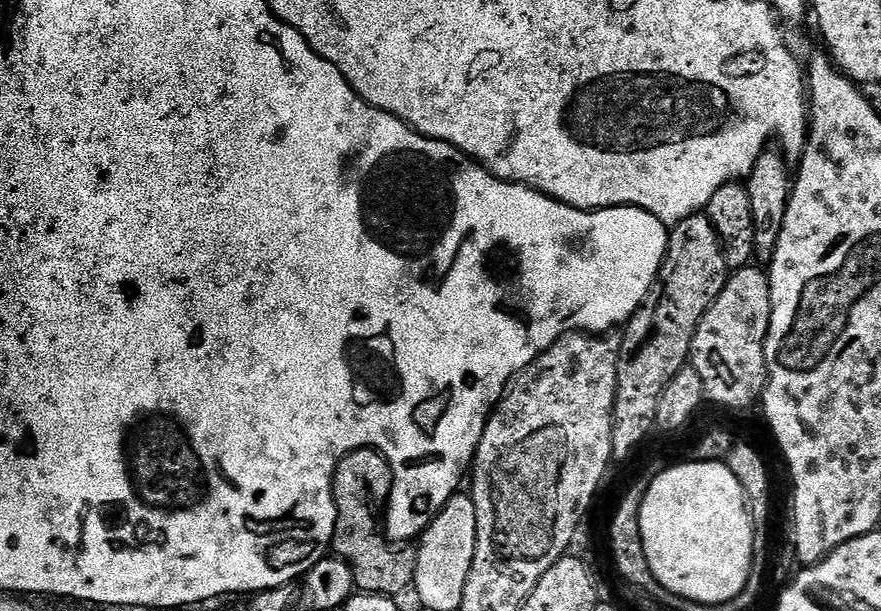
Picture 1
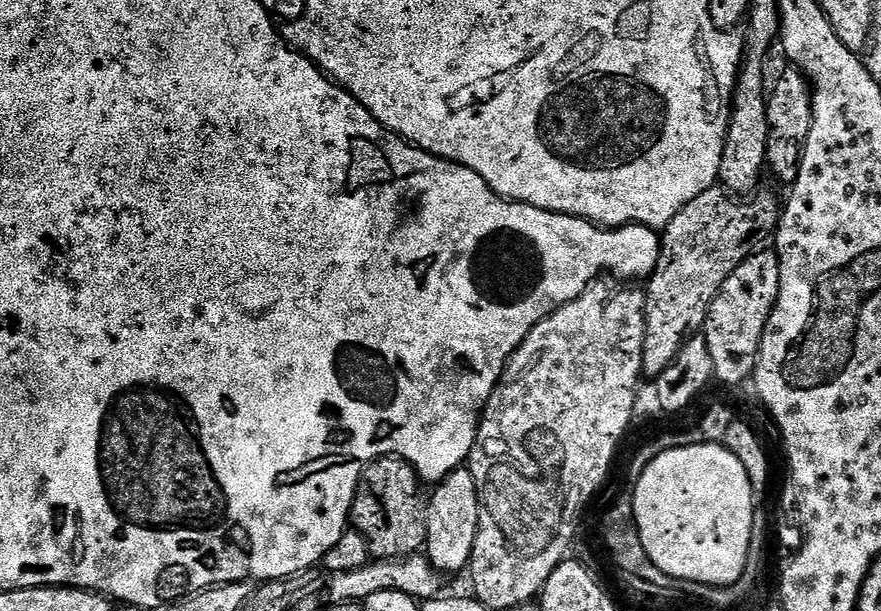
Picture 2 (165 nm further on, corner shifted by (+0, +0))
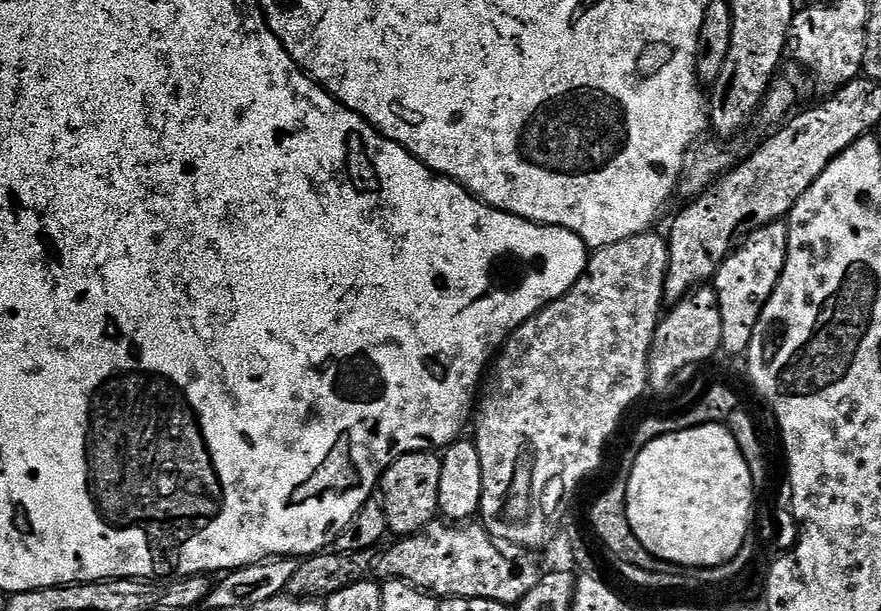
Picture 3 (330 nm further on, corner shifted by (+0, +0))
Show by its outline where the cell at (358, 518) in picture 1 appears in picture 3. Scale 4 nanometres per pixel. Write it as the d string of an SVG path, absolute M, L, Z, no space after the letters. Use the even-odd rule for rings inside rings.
M435 451L407 452L385 470L378 485L378 496L386 510L388 531L393 537L413 536L423 530L440 510L438 485L442 482L442 462Z

